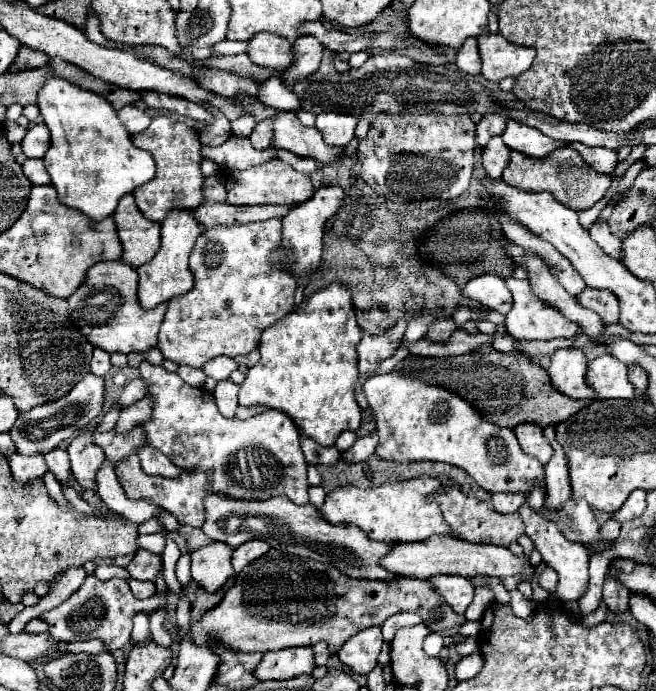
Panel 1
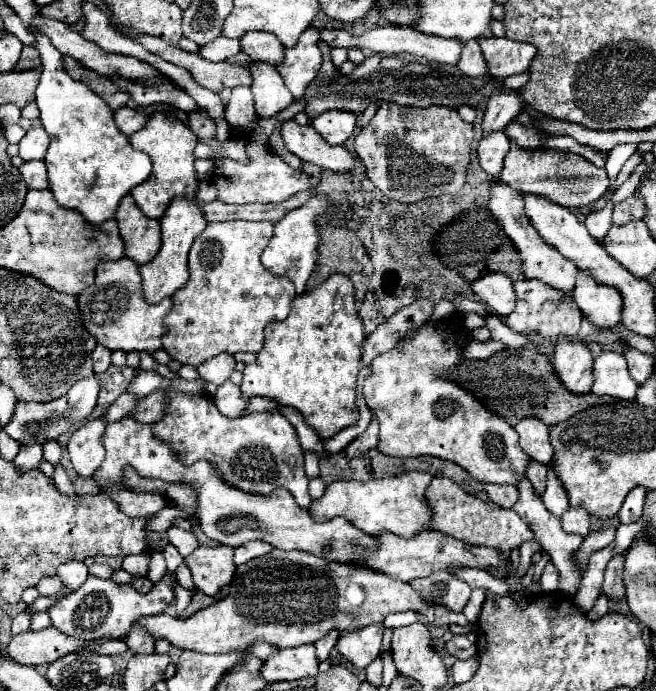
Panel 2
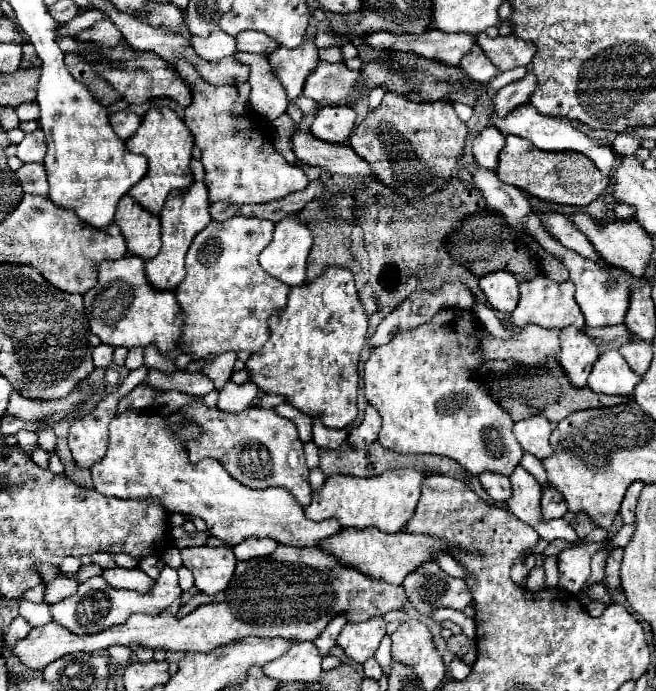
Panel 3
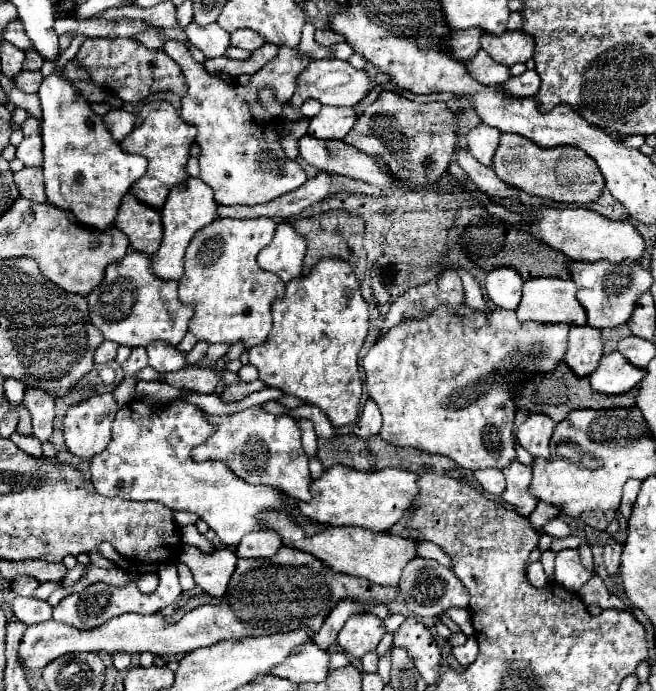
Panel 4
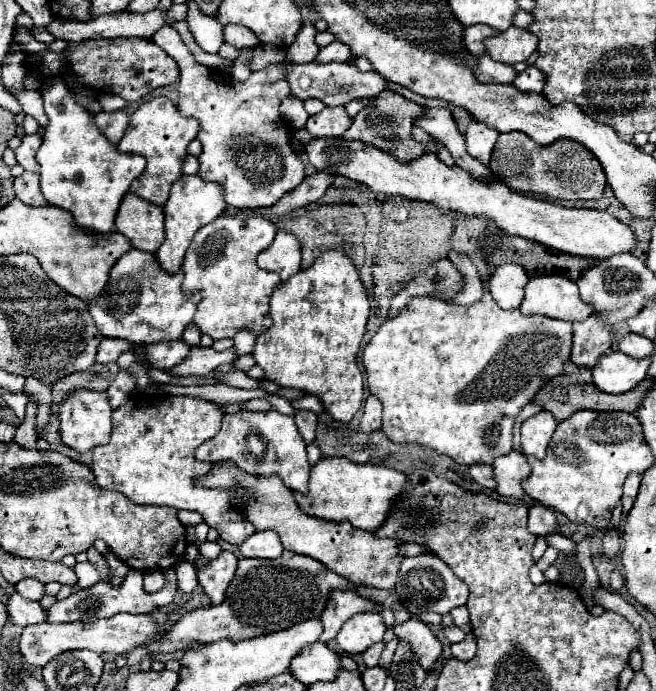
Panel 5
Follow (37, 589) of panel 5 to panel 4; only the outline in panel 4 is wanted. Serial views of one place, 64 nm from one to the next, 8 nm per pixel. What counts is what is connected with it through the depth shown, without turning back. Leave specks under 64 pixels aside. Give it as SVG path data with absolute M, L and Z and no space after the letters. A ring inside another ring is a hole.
M14 578L8 582L8 590L12 590L18 596L32 596L32 592L40 583L35 578Z

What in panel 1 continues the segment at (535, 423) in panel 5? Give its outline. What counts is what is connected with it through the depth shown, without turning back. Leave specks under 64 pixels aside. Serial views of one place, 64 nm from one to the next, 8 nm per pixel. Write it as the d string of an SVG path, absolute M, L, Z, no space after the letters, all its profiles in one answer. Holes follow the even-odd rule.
M518 424L514 428L514 434L516 434L516 438L518 438L518 442L520 442L520 446L526 454L538 458L542 464L546 464L552 458L554 450L548 444L548 440L544 438L540 426L536 426L536 424Z

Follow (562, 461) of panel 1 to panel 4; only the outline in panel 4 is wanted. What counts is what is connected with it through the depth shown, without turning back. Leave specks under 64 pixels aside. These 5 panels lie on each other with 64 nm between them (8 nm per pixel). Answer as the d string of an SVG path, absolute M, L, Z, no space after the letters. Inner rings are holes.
M538 502L538 506L536 506L536 510L532 512L532 516L530 516L530 524L534 526L534 530L538 530L538 528L542 528L546 522L550 522L552 518L556 518L558 514L562 512L562 508L560 506L554 506L554 504L548 504L548 502Z

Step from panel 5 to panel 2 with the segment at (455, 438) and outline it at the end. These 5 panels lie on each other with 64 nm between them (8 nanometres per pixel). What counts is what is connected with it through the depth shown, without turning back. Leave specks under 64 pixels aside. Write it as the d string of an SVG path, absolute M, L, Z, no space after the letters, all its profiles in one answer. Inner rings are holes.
M454 314L448 320L422 326L416 338L408 340L406 344L400 340L400 344L392 352L374 358L374 362L370 364L372 374L364 382L364 400L368 408L376 414L380 424L378 450L386 456L396 458L436 456L462 466L478 482L518 486L518 478L526 476L526 466L532 462L532 458L526 456L526 452L522 452L516 430L502 418L490 414L490 410L486 410L472 394L468 394L454 382L438 376L442 372L450 372L464 360L462 352L458 352L456 348L460 340L462 340L462 318Z

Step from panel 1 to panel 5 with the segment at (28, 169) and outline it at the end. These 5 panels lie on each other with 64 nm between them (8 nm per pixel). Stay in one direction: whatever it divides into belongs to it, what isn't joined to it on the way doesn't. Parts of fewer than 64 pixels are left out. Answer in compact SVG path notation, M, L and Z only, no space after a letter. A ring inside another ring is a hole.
M22 172L14 178L16 196L28 206L46 206L46 198L40 190L40 174L38 172Z

